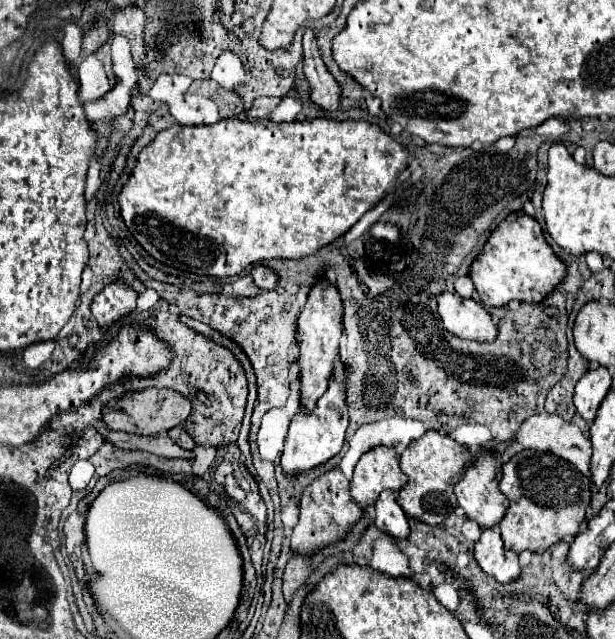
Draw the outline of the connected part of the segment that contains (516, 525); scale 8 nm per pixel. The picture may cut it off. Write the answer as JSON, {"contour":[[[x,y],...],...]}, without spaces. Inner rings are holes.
{"contour":[[[530,449],[516,453],[504,463],[502,473],[500,491],[508,497],[510,505],[498,529],[506,549],[516,553],[546,551],[566,537],[576,537],[580,523],[586,519],[586,507],[590,505],[590,479],[586,475],[552,453]]]}

